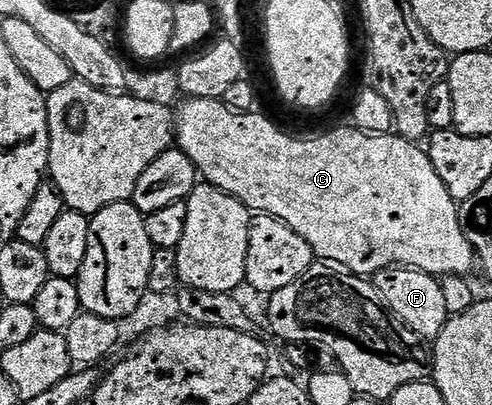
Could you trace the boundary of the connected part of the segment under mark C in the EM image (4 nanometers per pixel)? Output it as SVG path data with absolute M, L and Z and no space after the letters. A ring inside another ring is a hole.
M192 98L183 101L182 111L176 114L176 146L192 160L199 175L209 185L228 192L236 200L240 200L251 212L271 214L274 218L284 220L288 228L292 228L314 249L315 259L331 263L343 270L351 270L354 274L373 276L380 270L387 270L389 266L411 266L413 270L423 270L425 274L445 276L448 274L469 275L470 269L475 269L476 255L474 246L466 239L460 228L458 219L459 203L449 194L445 182L437 175L436 168L430 162L427 151L421 145L410 142L406 138L399 138L397 133L365 134L360 129L334 130L331 134L322 134L319 138L293 138L285 134L274 122L269 122L259 112L238 113L216 98Z

